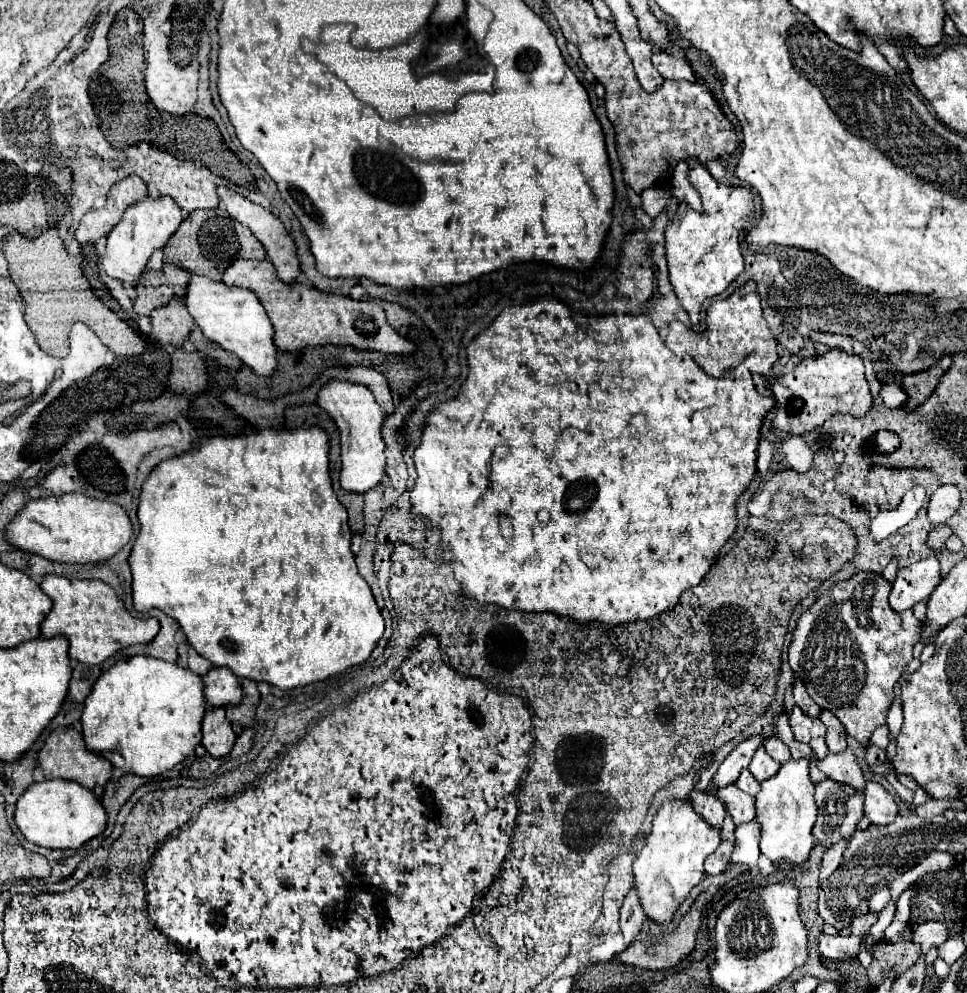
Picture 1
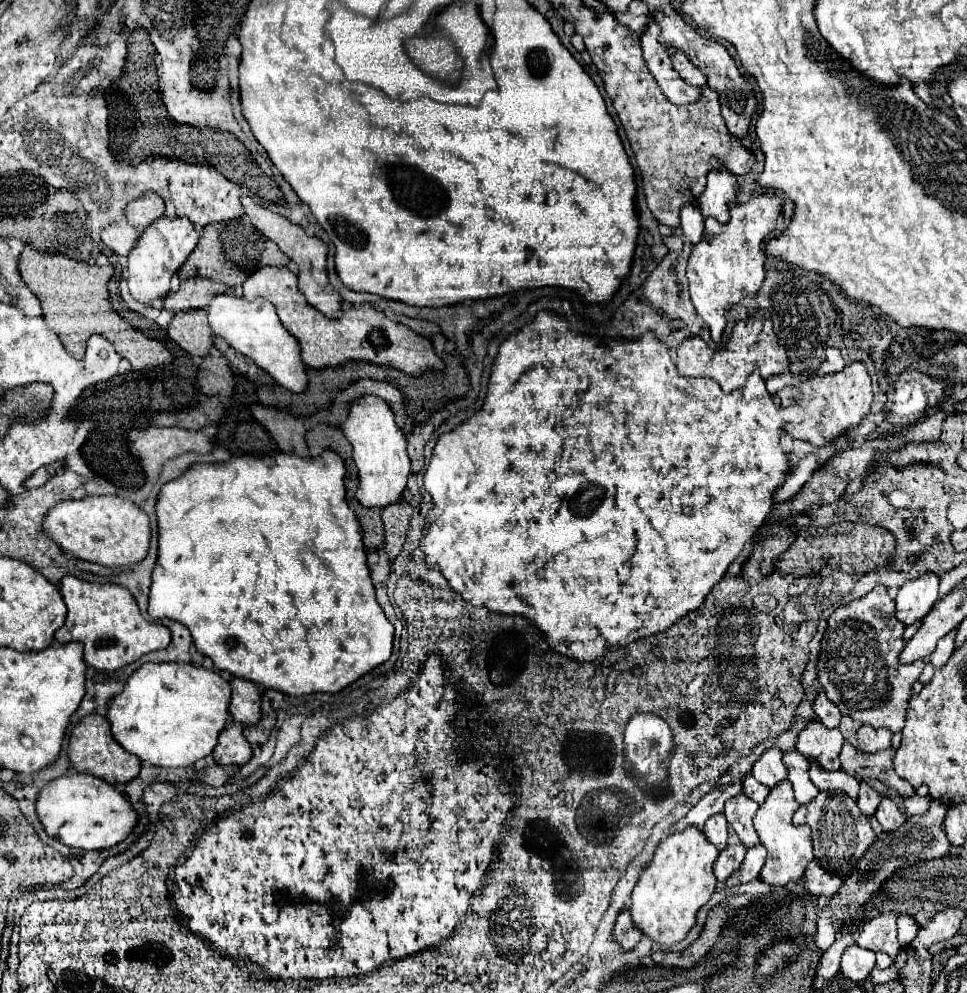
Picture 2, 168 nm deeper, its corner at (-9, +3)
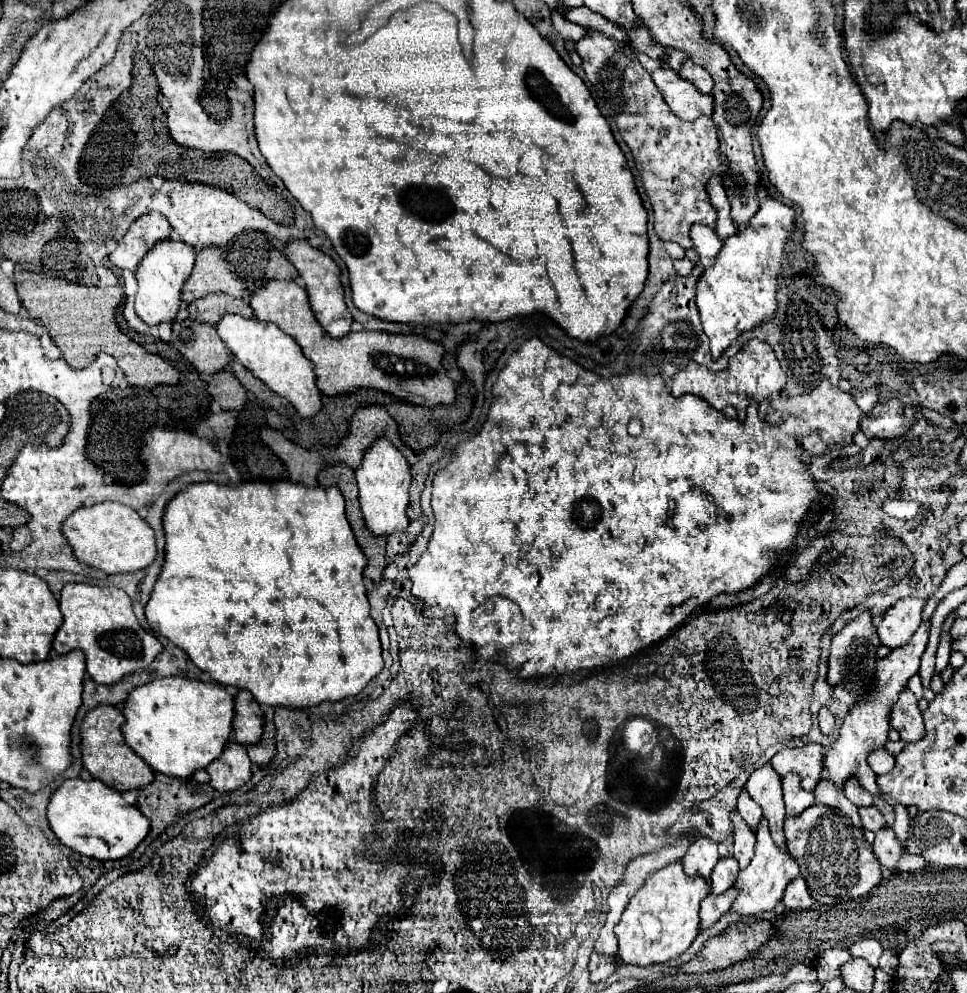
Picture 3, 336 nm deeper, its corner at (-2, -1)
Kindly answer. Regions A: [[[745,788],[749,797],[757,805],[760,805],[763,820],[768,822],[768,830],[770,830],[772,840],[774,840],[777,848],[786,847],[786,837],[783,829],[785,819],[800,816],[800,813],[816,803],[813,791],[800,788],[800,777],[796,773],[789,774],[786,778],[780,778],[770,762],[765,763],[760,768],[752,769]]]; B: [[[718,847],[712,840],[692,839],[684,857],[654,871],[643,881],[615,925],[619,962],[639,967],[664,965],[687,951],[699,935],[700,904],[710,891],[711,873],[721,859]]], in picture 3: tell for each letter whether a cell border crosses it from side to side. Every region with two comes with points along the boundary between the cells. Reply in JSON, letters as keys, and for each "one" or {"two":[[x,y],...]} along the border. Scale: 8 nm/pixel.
{"A":{"two":[[781,778],[784,813],[787,817]]},"B":{"two":[[679,859],[683,872],[686,875],[700,878],[708,884]]}}

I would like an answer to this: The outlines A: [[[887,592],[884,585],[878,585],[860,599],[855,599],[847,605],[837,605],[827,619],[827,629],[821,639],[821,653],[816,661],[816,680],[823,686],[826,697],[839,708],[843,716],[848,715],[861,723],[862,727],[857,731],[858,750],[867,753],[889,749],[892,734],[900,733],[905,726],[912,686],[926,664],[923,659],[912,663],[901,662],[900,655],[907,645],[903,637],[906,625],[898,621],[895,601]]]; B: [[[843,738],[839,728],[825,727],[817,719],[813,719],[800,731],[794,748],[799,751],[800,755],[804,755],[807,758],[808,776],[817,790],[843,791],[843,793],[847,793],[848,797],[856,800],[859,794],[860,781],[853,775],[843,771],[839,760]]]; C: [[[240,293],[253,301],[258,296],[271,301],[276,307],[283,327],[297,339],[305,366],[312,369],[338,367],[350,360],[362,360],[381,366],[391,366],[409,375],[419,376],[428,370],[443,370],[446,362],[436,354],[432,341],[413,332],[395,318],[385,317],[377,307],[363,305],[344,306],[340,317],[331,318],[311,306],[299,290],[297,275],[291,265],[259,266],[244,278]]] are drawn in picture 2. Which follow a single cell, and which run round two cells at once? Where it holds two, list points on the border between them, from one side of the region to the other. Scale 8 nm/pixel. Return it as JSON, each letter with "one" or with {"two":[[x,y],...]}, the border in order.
{"A":{"two":[[862,726],[864,724],[875,729],[885,728],[892,733]]},"B":{"two":[[806,757],[811,756],[820,766],[827,770],[841,770]]},"C":"one"}

